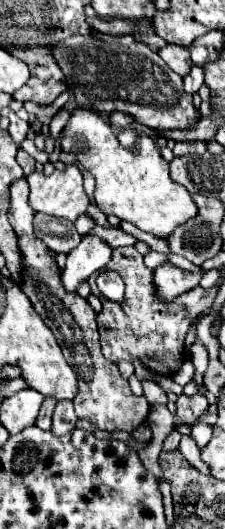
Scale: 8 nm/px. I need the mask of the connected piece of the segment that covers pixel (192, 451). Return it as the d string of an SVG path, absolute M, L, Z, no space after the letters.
M182 436L182 440L180 440L180 452L184 454L184 458L186 458L194 468L198 468L202 474L208 474L208 466L200 460L200 450L198 450L198 446L196 446L194 436Z

